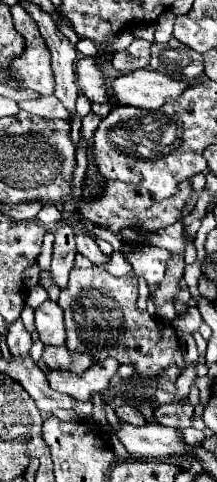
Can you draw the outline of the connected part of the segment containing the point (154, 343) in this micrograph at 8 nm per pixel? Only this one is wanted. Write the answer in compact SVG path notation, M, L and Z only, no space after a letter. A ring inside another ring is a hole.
M92 266L86 270L72 268L70 270L70 280L66 290L60 292L58 304L64 310L64 320L66 320L66 346L76 352L92 352L96 358L104 360L108 356L114 356L120 364L134 364L136 374L142 378L156 378L166 370L168 366L176 364L178 368L184 368L184 358L182 358L182 348L180 348L180 338L176 336L174 328L168 330L166 322L154 320L148 312L138 310L138 282L132 276L122 276L116 278L108 274L100 266ZM96 320L100 330L98 332L88 332L84 330L84 322Z

